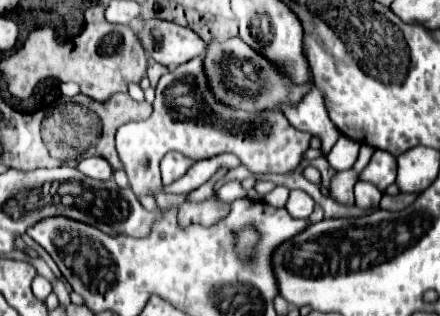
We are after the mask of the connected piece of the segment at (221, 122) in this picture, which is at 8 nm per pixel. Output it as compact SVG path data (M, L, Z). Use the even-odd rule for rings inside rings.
M194 58L188 64L164 74L156 86L152 106L154 110L148 120L124 124L116 132L116 150L136 196L154 194L162 188L160 160L170 150L178 150L194 160L232 152L250 172L266 174L294 170L302 160L302 152L308 150L308 142L312 138L308 132L292 128L286 116L278 110L248 114L218 104L212 92L208 92L200 58Z

